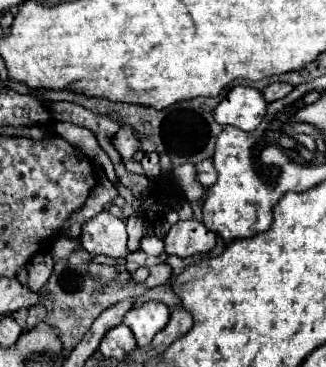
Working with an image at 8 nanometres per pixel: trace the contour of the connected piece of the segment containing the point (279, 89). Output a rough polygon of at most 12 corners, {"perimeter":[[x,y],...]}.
{"perimeter":[[271,83],[263,97],[271,103],[293,91],[289,83]]}

